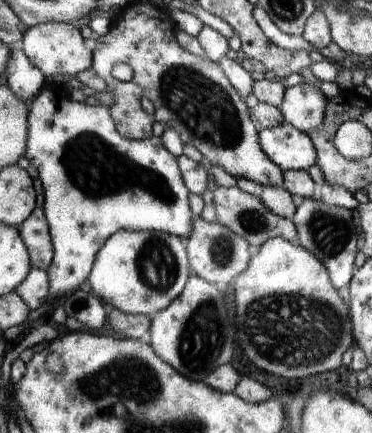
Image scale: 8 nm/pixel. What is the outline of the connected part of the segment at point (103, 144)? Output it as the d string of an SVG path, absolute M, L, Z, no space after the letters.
M45 85L30 104L27 120L28 140L25 155L30 164L38 170L44 187L43 210L54 250L52 266L47 272L50 280L48 298L40 308L30 314L38 320L88 279L98 252L106 240L118 230L161 231L186 240L194 230L194 214L189 206L190 193L176 164L177 157L168 152L160 137L128 139L120 136L108 108L74 102L64 87Z

